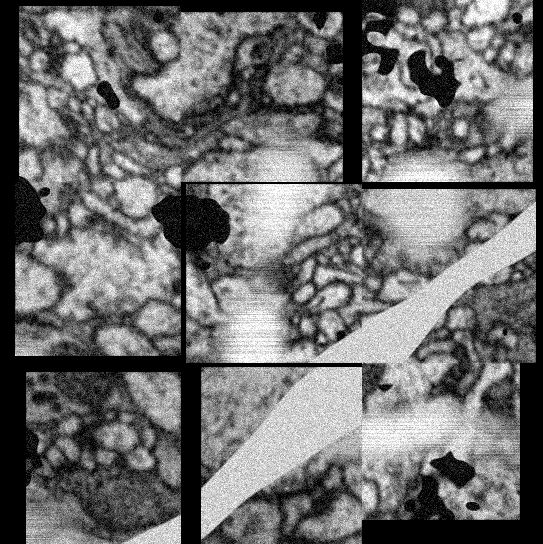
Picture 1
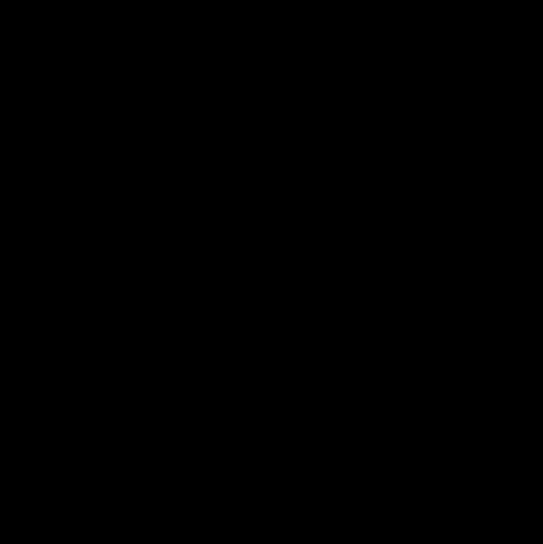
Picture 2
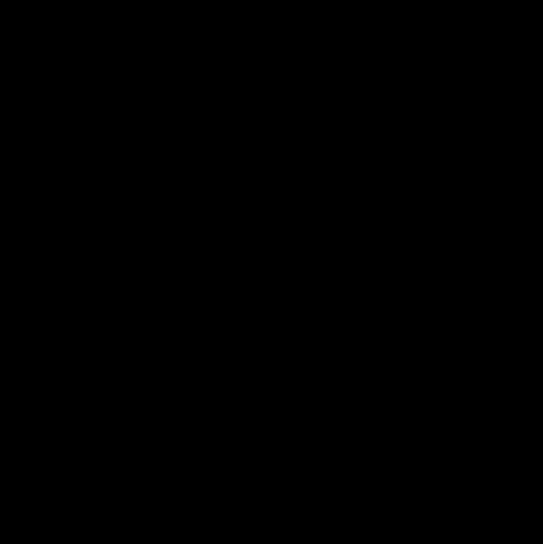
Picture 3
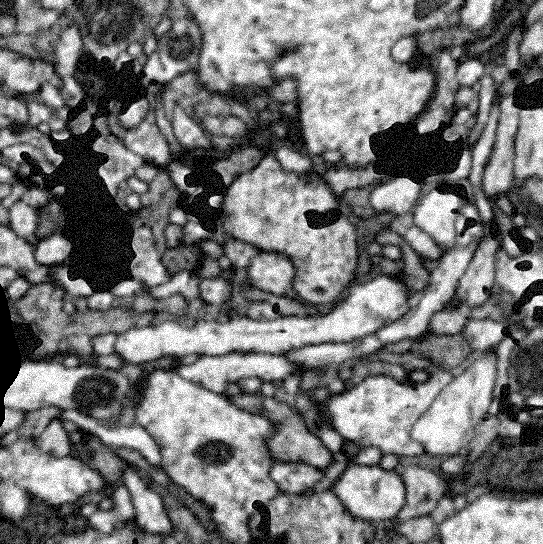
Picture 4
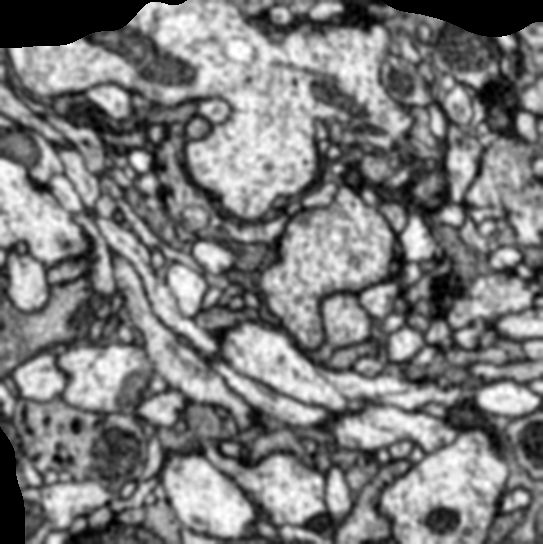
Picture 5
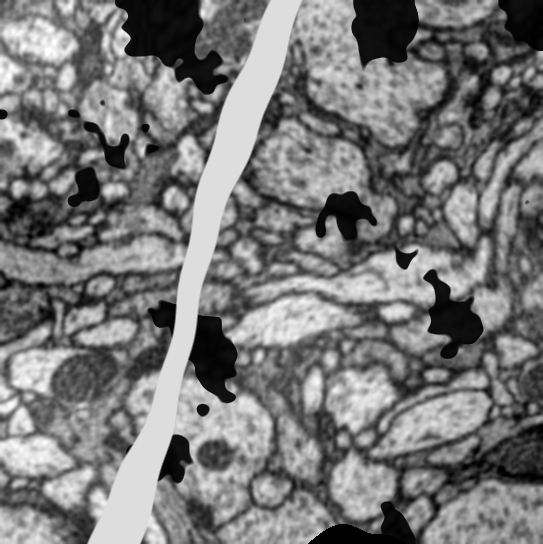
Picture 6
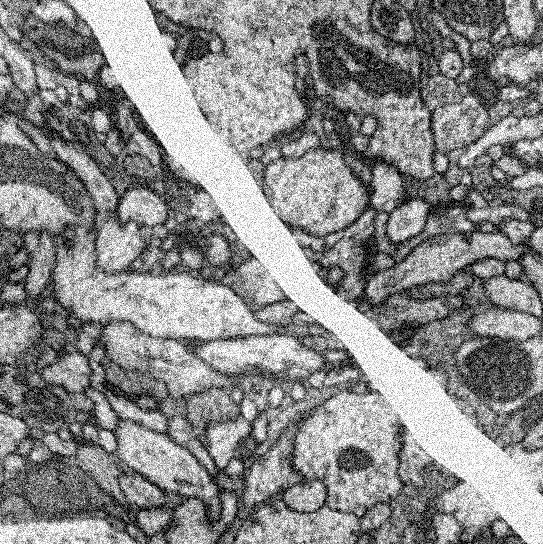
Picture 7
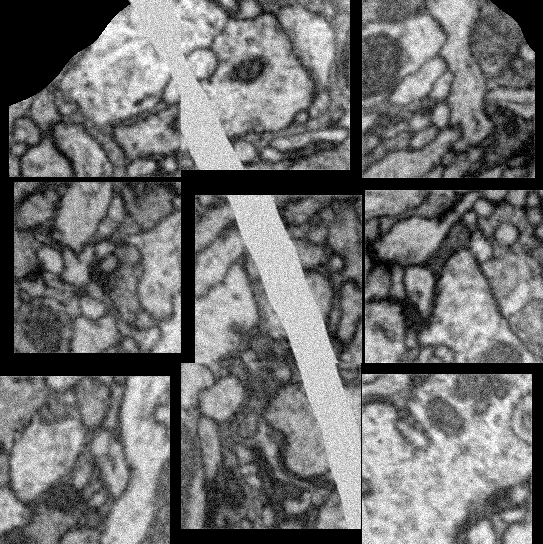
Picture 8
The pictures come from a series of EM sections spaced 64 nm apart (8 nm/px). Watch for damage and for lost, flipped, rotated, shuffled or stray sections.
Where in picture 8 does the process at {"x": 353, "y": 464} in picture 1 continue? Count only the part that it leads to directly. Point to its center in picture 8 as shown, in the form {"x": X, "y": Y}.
{"x": 200, "y": 63}

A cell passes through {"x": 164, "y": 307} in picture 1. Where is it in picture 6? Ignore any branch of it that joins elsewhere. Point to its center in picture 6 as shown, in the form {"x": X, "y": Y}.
{"x": 514, "y": 351}

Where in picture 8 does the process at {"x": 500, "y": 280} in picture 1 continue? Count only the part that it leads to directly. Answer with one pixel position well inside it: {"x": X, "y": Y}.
{"x": 421, "y": 137}

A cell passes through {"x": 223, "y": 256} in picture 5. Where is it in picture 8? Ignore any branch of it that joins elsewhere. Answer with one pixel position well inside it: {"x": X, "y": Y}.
{"x": 221, "y": 402}

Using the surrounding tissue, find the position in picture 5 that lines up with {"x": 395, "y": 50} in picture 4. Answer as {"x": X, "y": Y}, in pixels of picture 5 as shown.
{"x": 227, "y": 107}

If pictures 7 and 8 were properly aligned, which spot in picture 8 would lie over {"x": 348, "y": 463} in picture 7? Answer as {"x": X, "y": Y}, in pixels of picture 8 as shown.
{"x": 248, "y": 68}

